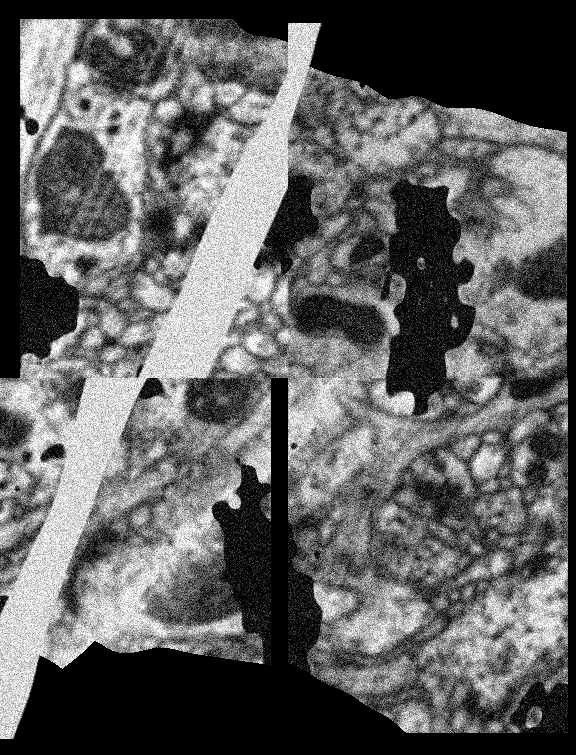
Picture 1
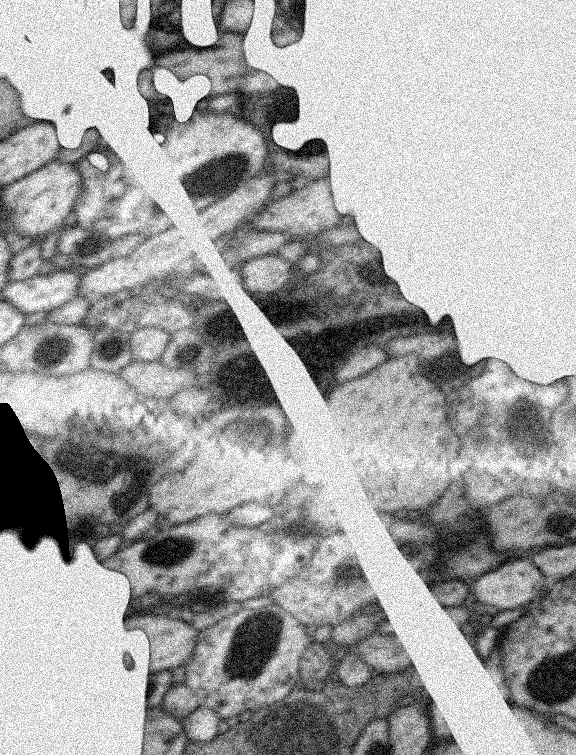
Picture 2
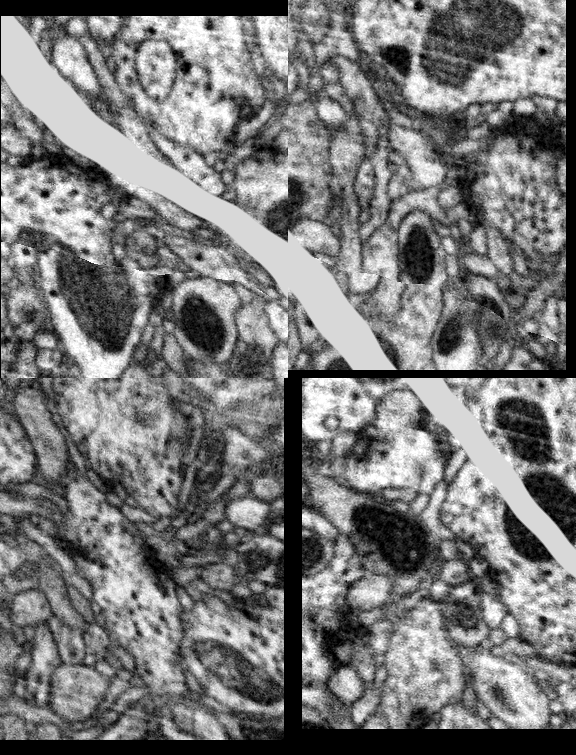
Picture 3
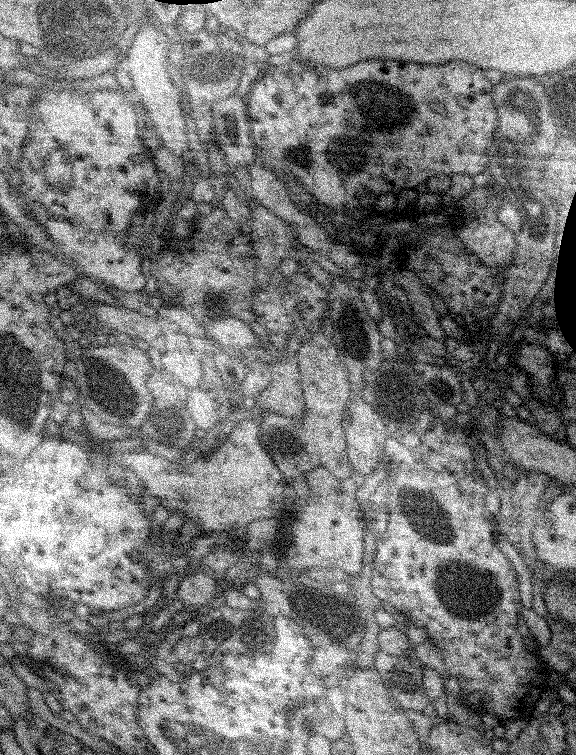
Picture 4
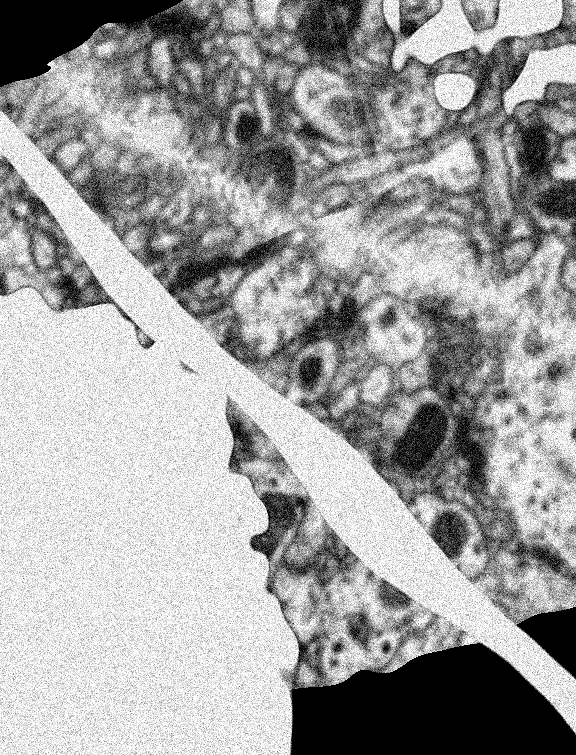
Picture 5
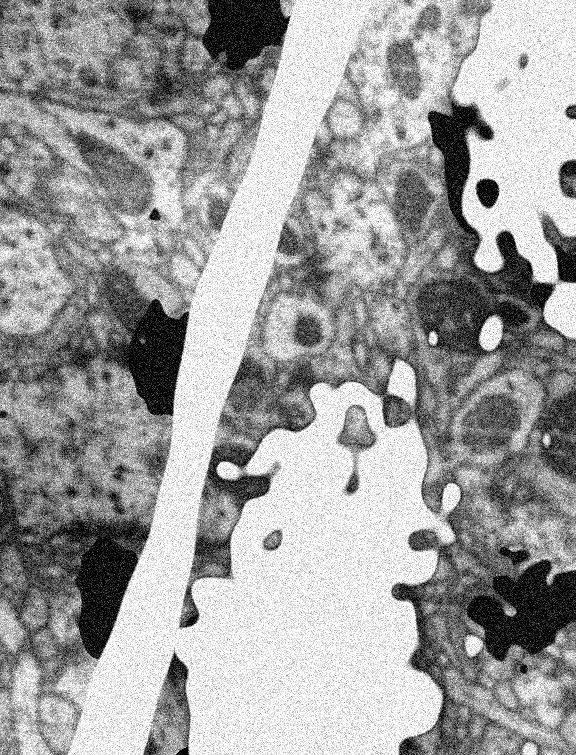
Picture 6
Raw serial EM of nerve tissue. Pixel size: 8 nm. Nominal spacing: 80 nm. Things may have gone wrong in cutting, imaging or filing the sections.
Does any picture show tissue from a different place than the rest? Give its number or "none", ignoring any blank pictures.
2

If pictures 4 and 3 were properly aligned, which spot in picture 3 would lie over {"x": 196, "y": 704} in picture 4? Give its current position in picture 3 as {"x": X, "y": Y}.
{"x": 226, "y": 625}

